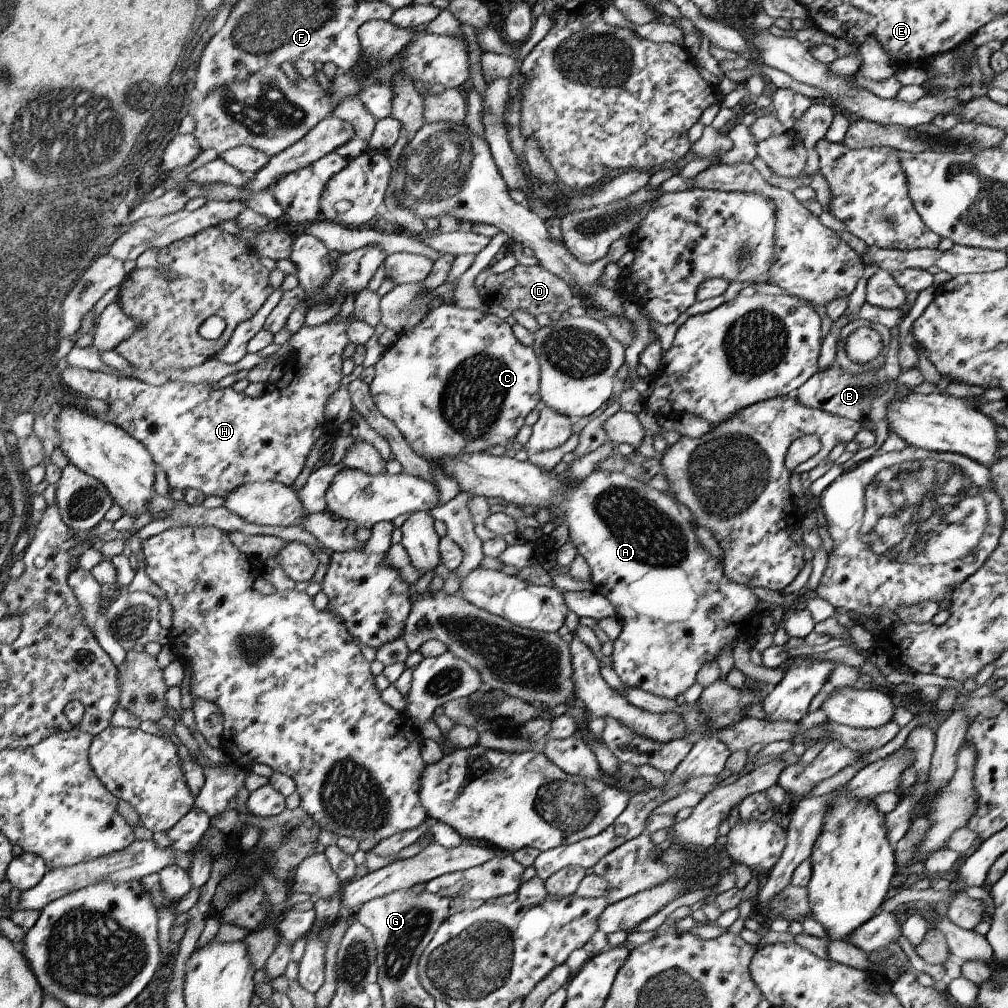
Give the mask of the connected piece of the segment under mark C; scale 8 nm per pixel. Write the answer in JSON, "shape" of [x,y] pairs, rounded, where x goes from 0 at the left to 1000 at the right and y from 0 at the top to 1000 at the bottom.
{"shape":[[[440,300],[425,309],[420,316],[411,325],[408,325],[407,329],[396,331],[394,338],[388,344],[383,345],[379,355],[372,363],[372,374],[366,381],[371,401],[385,417],[388,417],[395,424],[395,427],[399,429],[407,440],[407,444],[425,458],[435,458],[437,455],[453,453],[460,449],[478,448],[488,444],[488,442],[507,443],[512,431],[520,423],[520,416],[537,398],[535,394],[536,360],[530,346],[518,342],[510,334],[507,323],[500,316],[496,316],[484,309],[456,306],[452,301]]]}

